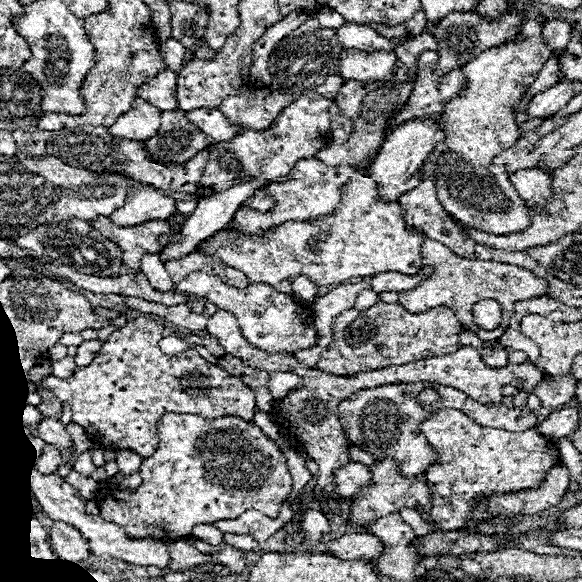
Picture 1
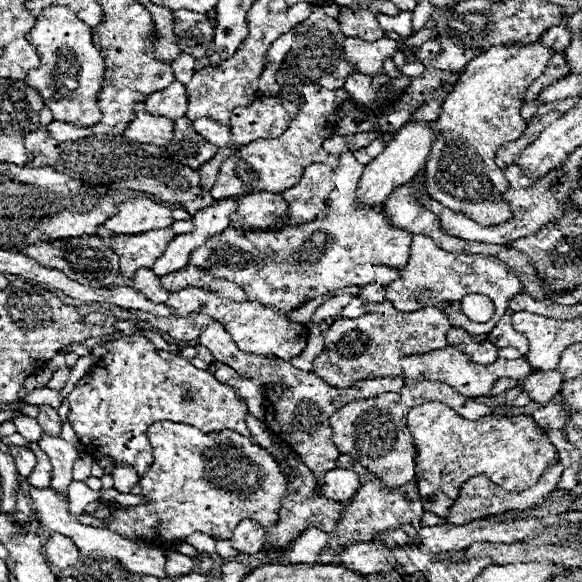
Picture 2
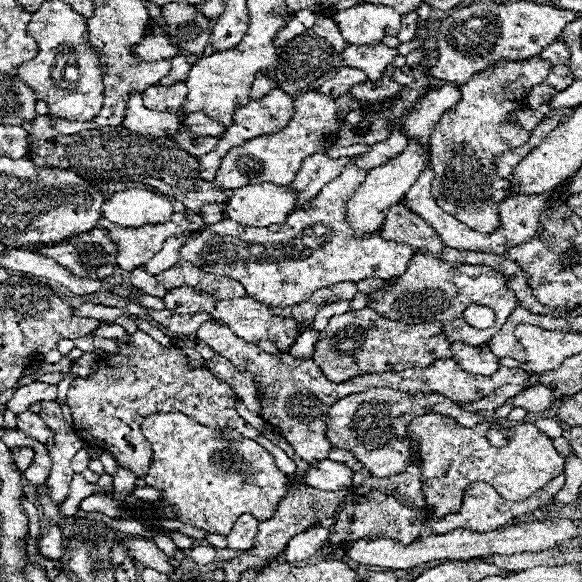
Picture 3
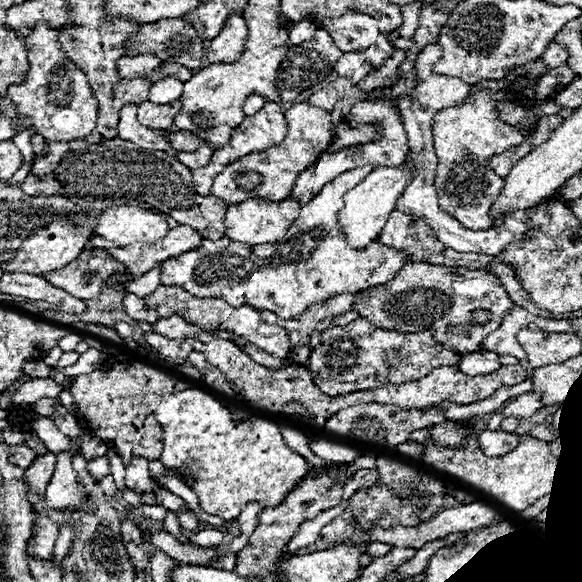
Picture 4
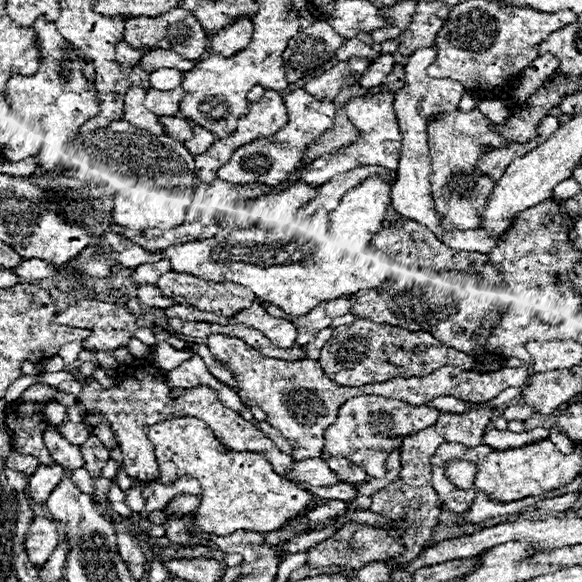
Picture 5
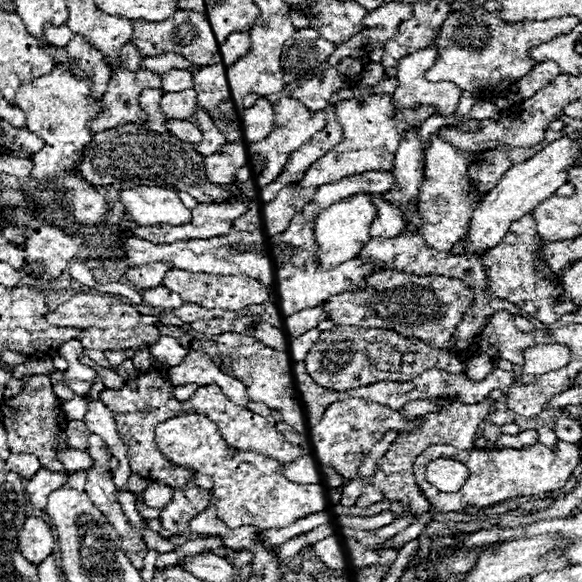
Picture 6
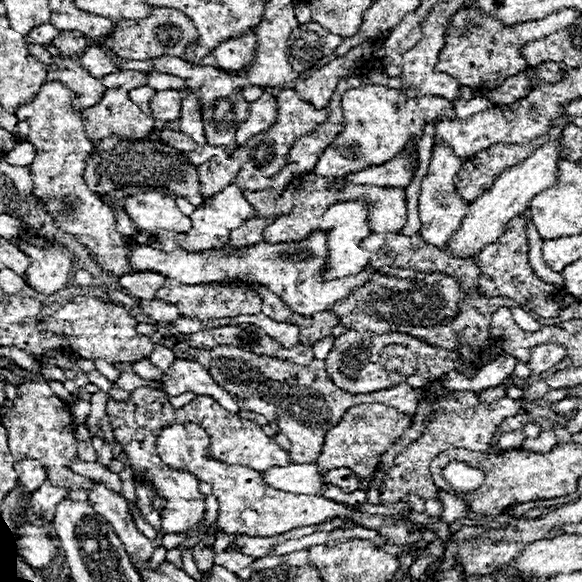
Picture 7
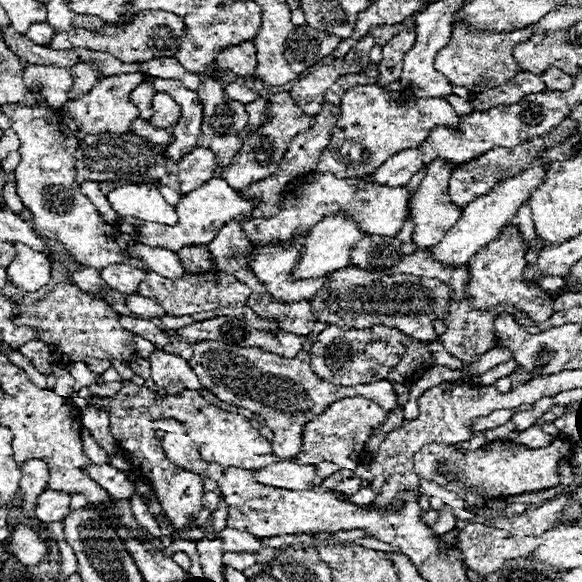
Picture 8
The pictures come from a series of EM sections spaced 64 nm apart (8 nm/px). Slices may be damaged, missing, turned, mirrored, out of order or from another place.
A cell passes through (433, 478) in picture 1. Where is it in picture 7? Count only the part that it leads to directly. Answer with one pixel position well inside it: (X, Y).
(518, 476)

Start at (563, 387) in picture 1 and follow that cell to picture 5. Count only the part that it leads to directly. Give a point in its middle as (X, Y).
(520, 413)

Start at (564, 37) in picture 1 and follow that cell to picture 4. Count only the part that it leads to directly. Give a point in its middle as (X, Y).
(555, 56)

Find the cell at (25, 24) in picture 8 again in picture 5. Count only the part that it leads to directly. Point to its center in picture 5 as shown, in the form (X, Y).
(24, 5)

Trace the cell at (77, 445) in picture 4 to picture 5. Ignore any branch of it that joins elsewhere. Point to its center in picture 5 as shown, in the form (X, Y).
(97, 573)

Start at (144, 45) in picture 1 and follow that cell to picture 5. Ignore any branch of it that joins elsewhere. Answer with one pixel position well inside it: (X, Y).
(95, 35)

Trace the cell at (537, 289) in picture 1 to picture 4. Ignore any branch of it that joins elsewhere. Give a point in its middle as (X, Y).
(421, 295)

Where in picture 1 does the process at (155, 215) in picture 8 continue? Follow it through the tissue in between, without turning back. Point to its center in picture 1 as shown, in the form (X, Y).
(146, 206)

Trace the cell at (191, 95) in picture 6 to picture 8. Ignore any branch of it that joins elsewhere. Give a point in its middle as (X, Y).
(167, 112)

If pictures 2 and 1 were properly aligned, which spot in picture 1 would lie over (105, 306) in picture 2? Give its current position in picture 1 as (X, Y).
(110, 298)

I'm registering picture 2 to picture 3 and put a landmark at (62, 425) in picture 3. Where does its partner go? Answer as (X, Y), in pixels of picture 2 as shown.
(64, 433)

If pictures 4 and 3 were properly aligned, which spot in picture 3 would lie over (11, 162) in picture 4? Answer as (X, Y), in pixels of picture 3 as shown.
(19, 145)

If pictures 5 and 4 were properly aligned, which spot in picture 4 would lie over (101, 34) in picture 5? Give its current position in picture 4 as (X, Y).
(99, 49)

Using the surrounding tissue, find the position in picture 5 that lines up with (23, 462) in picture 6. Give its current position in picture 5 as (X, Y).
(24, 465)

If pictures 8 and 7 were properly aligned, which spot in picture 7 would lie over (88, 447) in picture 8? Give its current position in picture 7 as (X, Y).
(86, 448)

